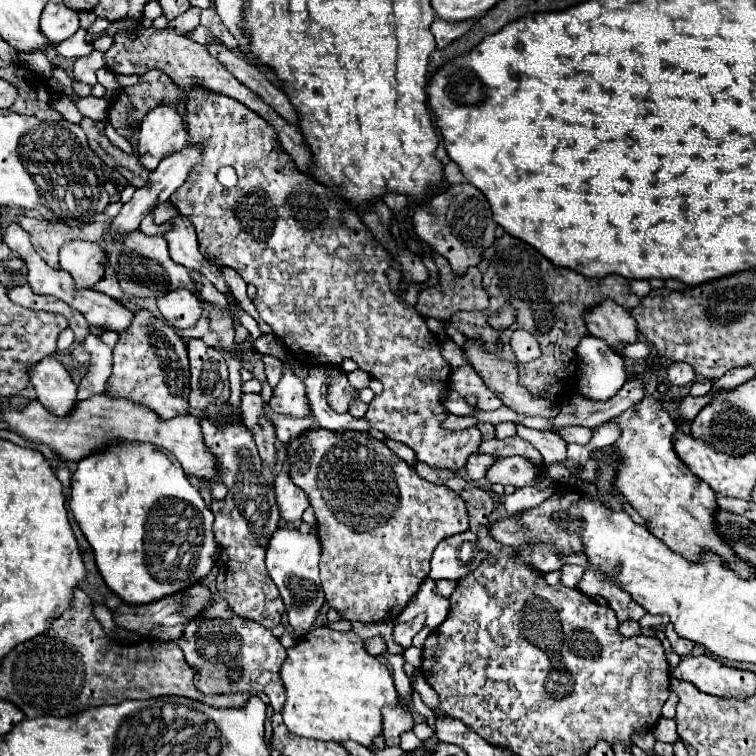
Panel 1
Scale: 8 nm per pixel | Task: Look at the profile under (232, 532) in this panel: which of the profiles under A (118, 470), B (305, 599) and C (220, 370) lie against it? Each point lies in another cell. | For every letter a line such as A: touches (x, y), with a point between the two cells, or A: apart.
A: touches (212, 526)
B: touches (268, 571)
C: touches (215, 404)

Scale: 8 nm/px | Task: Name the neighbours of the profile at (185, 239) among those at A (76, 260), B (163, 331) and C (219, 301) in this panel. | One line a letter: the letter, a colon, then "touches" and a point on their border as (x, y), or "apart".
A: apart
B: apart
C: touches (215, 286)

